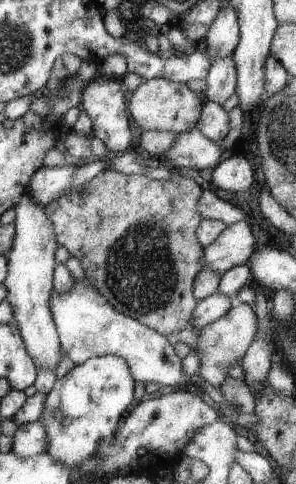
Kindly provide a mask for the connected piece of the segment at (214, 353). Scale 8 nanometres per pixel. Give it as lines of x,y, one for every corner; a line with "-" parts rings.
240,303
234,305
232,310
228,311
222,318
207,324
200,330
200,340
194,348
200,361
197,374
202,376
204,380
208,380
213,386
221,387
222,384
216,384
216,382
222,382
226,378
228,370
232,370
232,366
235,368
238,366
238,362
244,358
246,350
249,350
250,344
254,342
256,314
249,304

